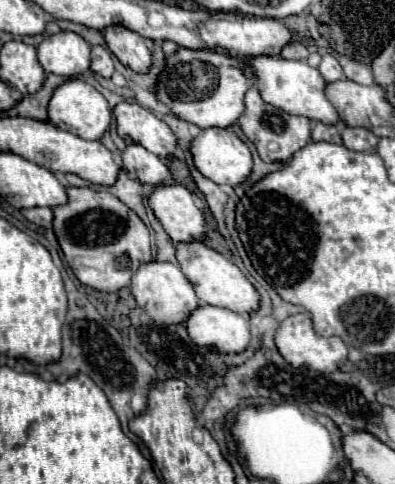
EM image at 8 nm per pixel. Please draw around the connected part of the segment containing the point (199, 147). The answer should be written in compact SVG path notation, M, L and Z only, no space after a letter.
M203 129L197 137L191 141L191 155L197 171L219 185L239 185L243 183L251 173L251 153L249 147L231 131L227 129Z

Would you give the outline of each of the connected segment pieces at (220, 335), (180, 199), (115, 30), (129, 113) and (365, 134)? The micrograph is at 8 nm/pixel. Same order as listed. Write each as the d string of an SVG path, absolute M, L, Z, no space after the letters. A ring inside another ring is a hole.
M201 305L187 317L187 333L199 347L213 347L219 353L239 353L249 343L245 317L213 305Z
M161 185L143 199L151 207L165 233L175 241L203 239L209 231L203 221L203 211L195 207L191 193L181 185Z
M111 25L101 31L107 43L107 49L133 71L145 73L151 65L151 53L145 45L145 39L135 31L125 29L123 25Z
M119 103L113 107L117 133L127 143L143 145L147 151L167 159L177 149L177 139L171 129L139 103Z
M341 127L341 139L343 145L351 151L373 151L379 143L379 139L371 131L361 127Z

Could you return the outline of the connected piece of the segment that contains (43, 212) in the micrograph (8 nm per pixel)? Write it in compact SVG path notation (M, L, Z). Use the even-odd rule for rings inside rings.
M49 207L21 209L21 215L23 215L27 221L31 221L31 223L35 223L35 225L39 225L39 227L45 227L45 229L51 225L51 219L53 219L53 211L51 211Z

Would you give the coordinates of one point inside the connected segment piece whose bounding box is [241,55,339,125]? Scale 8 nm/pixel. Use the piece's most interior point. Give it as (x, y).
(293, 86)

